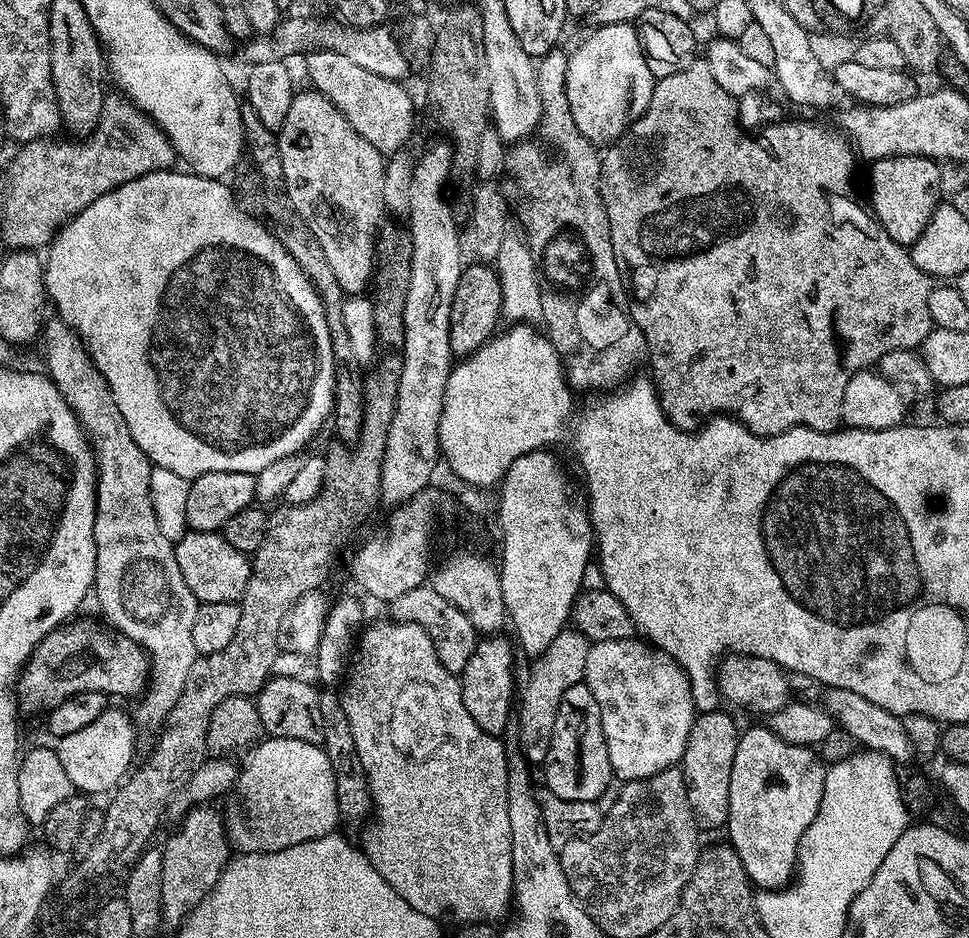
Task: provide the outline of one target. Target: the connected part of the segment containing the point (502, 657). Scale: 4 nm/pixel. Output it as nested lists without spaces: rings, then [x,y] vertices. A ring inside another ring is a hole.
[[[488,634],[477,639],[474,654],[470,654],[470,662],[466,662],[466,670],[458,673],[462,702],[466,710],[470,710],[470,718],[474,718],[474,722],[478,722],[478,726],[482,726],[486,734],[498,737],[505,735],[508,719],[511,721],[514,716],[514,707],[512,708],[512,648],[514,652],[514,644],[509,637],[508,640],[504,634]]]

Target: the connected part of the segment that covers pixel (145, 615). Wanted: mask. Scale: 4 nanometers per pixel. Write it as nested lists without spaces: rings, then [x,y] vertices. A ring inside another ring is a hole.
[[[49,319],[42,332],[44,340],[44,356],[48,359],[47,375],[58,386],[90,439],[94,451],[94,464],[98,469],[96,479],[96,521],[94,522],[94,540],[96,542],[96,583],[94,600],[100,603],[104,616],[113,624],[119,635],[130,638],[144,647],[148,654],[150,675],[148,686],[139,697],[134,723],[137,729],[159,729],[167,718],[168,712],[178,702],[182,694],[182,686],[186,686],[186,678],[190,678],[190,666],[194,666],[198,653],[194,650],[194,614],[198,602],[186,586],[186,578],[182,578],[182,570],[178,570],[176,545],[170,537],[162,534],[162,526],[158,526],[158,518],[154,514],[152,495],[150,494],[150,478],[154,465],[148,461],[146,454],[138,450],[134,438],[130,438],[130,430],[118,410],[103,380],[92,365],[92,357],[88,355],[79,335],[73,332],[63,320]]]

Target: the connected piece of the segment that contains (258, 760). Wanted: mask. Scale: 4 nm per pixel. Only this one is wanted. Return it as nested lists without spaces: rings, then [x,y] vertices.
[[[270,736],[257,743],[249,753],[246,766],[242,766],[235,782],[234,795],[238,800],[226,811],[225,828],[229,847],[240,854],[274,853],[331,835],[340,824],[337,788],[329,756],[320,744],[292,738]]]

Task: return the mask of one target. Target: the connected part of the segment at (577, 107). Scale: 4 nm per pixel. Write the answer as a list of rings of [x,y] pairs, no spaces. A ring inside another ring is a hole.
[[[631,23],[601,24],[594,28],[576,49],[571,49],[566,66],[566,102],[570,102],[570,114],[574,114],[574,123],[584,137],[594,145],[607,146],[619,140],[646,110],[657,77],[646,66],[640,39]]]

